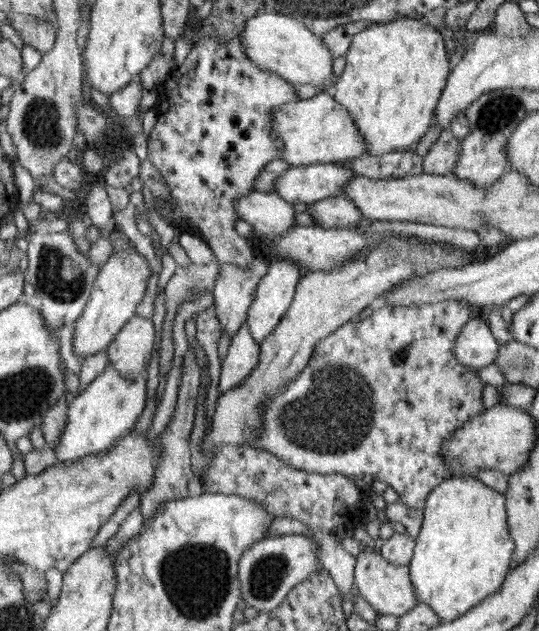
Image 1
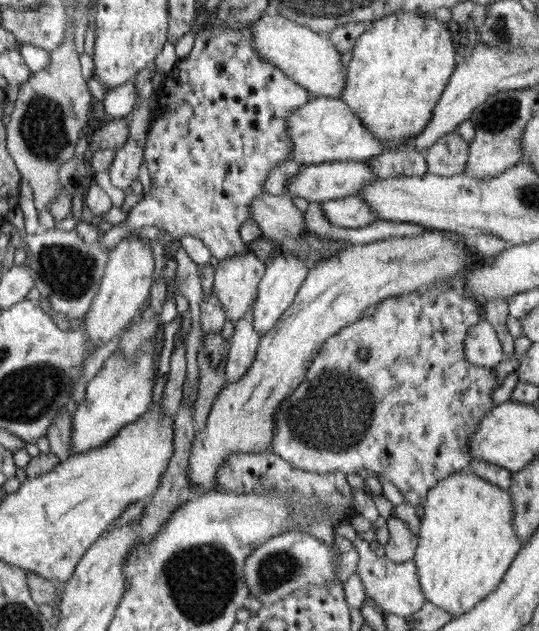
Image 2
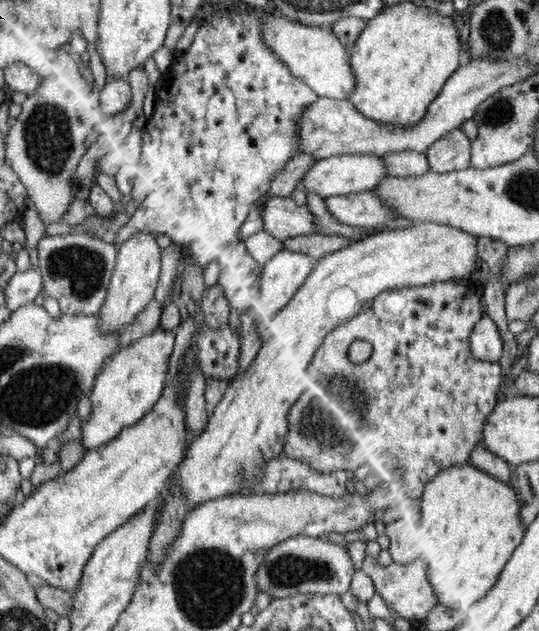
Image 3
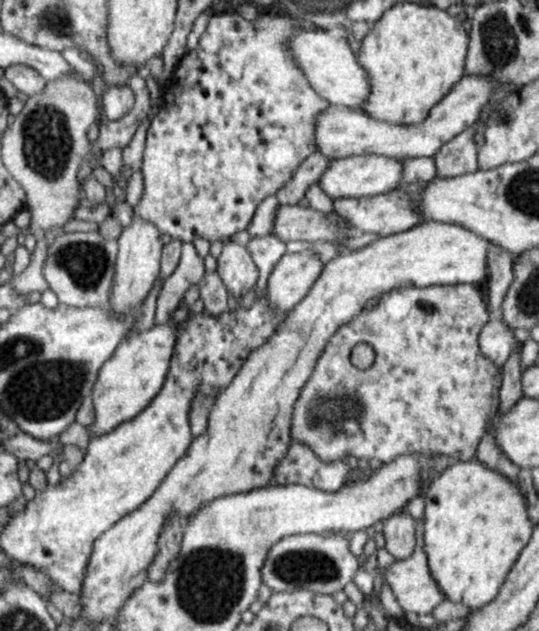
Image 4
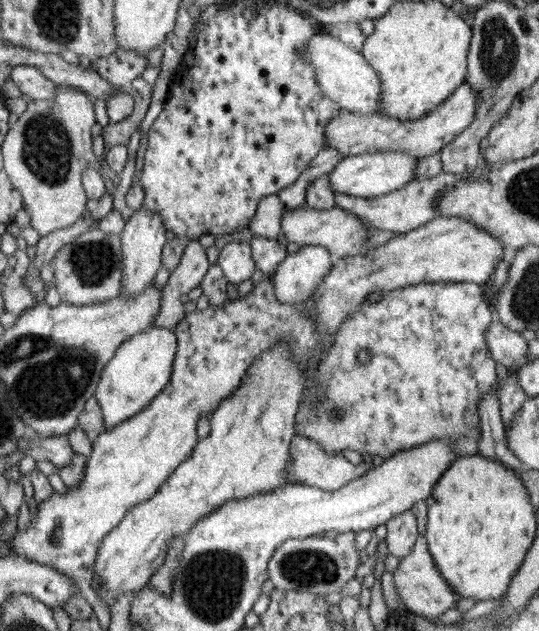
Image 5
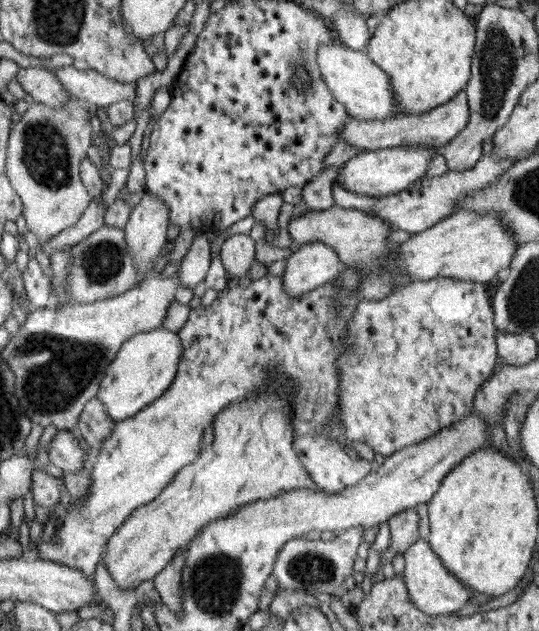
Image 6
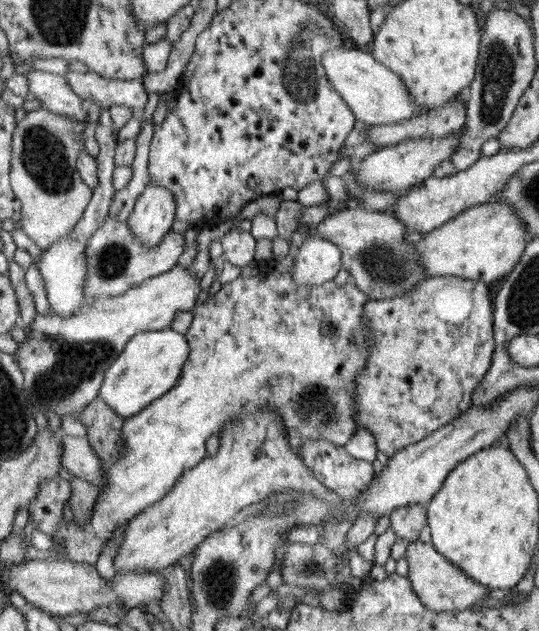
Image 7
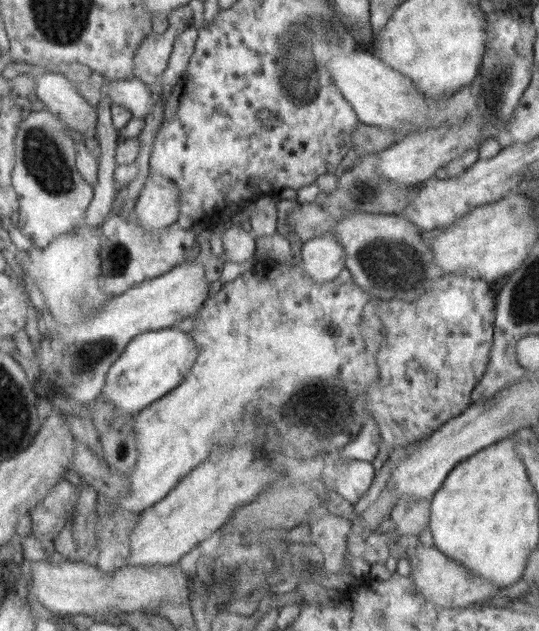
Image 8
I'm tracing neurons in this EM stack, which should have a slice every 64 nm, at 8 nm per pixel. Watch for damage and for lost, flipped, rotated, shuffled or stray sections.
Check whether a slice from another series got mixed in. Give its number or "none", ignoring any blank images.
none

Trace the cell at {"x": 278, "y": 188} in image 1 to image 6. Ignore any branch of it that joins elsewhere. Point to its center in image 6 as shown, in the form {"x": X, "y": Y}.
{"x": 378, "y": 173}

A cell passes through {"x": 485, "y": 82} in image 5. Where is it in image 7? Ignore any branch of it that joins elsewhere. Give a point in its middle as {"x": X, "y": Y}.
{"x": 507, "y": 64}

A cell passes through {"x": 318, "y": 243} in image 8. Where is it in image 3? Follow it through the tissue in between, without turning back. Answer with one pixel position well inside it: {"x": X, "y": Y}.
{"x": 283, "y": 276}

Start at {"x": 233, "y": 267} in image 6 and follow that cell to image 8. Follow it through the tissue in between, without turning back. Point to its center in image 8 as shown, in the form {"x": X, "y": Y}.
{"x": 240, "y": 245}

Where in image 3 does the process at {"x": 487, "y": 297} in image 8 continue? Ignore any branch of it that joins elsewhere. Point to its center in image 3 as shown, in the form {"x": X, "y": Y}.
{"x": 396, "y": 384}

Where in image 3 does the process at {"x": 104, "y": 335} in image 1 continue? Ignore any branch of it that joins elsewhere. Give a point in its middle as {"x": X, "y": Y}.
{"x": 138, "y": 268}

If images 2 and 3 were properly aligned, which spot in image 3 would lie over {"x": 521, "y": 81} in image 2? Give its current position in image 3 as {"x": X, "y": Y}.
{"x": 518, "y": 77}

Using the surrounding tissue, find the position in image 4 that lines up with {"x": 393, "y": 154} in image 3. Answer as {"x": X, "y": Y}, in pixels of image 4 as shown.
{"x": 396, "y": 158}

